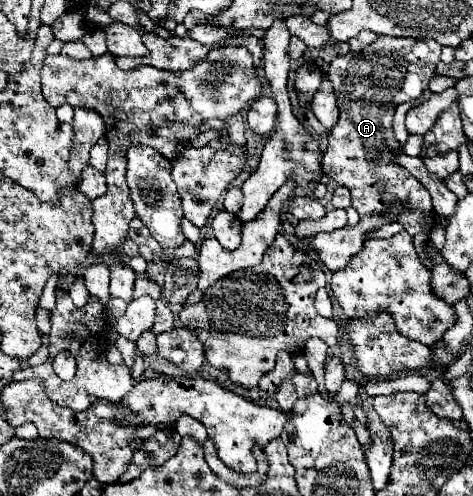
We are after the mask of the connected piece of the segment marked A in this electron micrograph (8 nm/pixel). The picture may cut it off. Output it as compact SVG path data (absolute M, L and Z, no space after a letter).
M379 36L369 48L363 48L361 52L351 52L347 56L337 56L329 66L327 74L333 84L337 104L339 104L339 122L329 132L329 144L323 156L323 172L333 178L337 184L349 188L351 192L351 206L359 212L359 216L377 216L377 212L385 212L385 204L389 200L409 200L409 212L405 216L397 216L397 220L405 226L405 230L411 234L417 256L421 256L421 262L425 262L427 268L433 268L431 256L425 252L429 244L429 232L435 226L435 212L431 206L431 196L423 188L423 184L405 172L399 164L393 164L393 156L389 156L389 148L397 148L397 152L403 152L401 144L397 144L397 138L393 136L393 114L395 108L405 100L417 100L427 90L429 80L435 76L435 64L439 62L441 44L435 40L413 40L413 38L389 38Z

